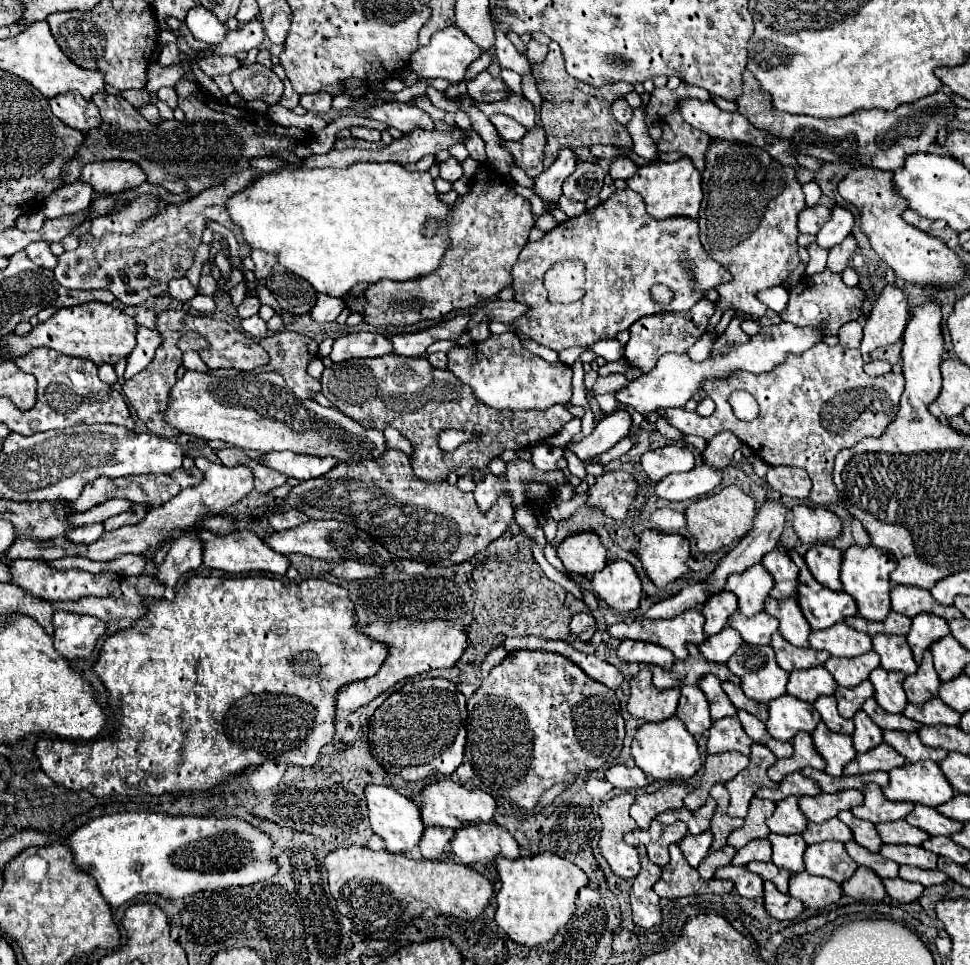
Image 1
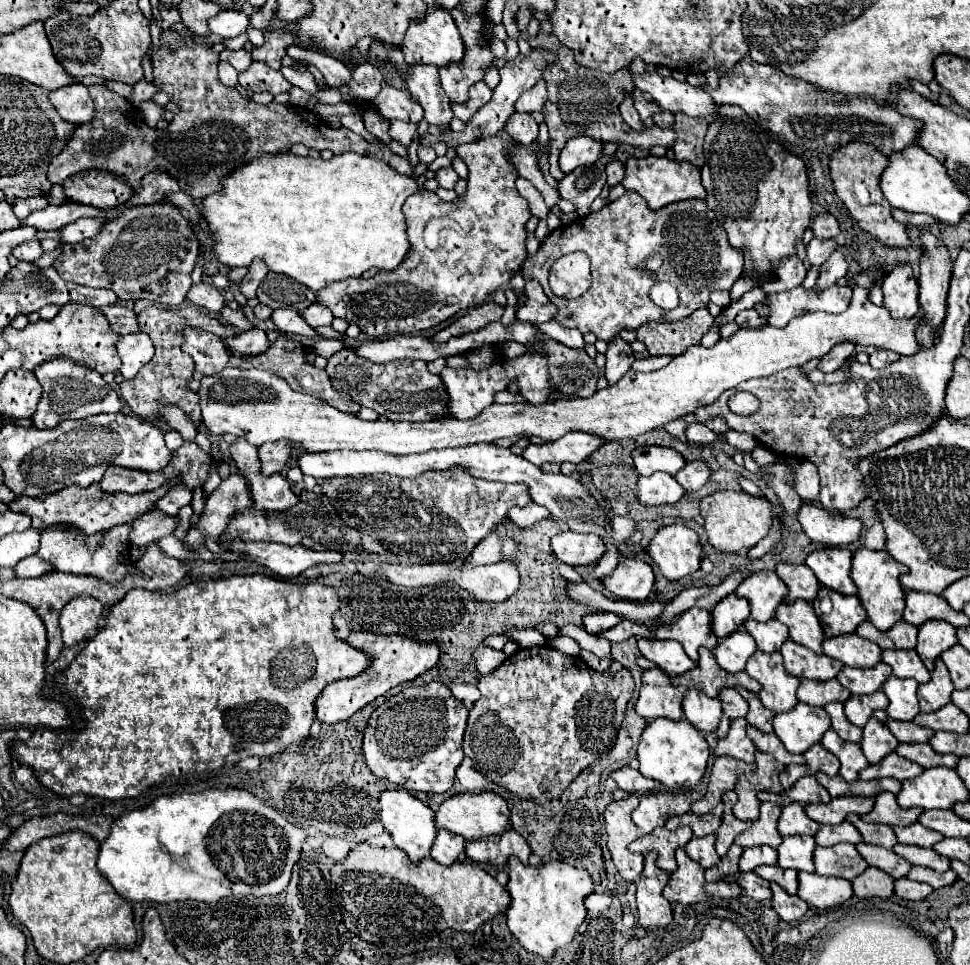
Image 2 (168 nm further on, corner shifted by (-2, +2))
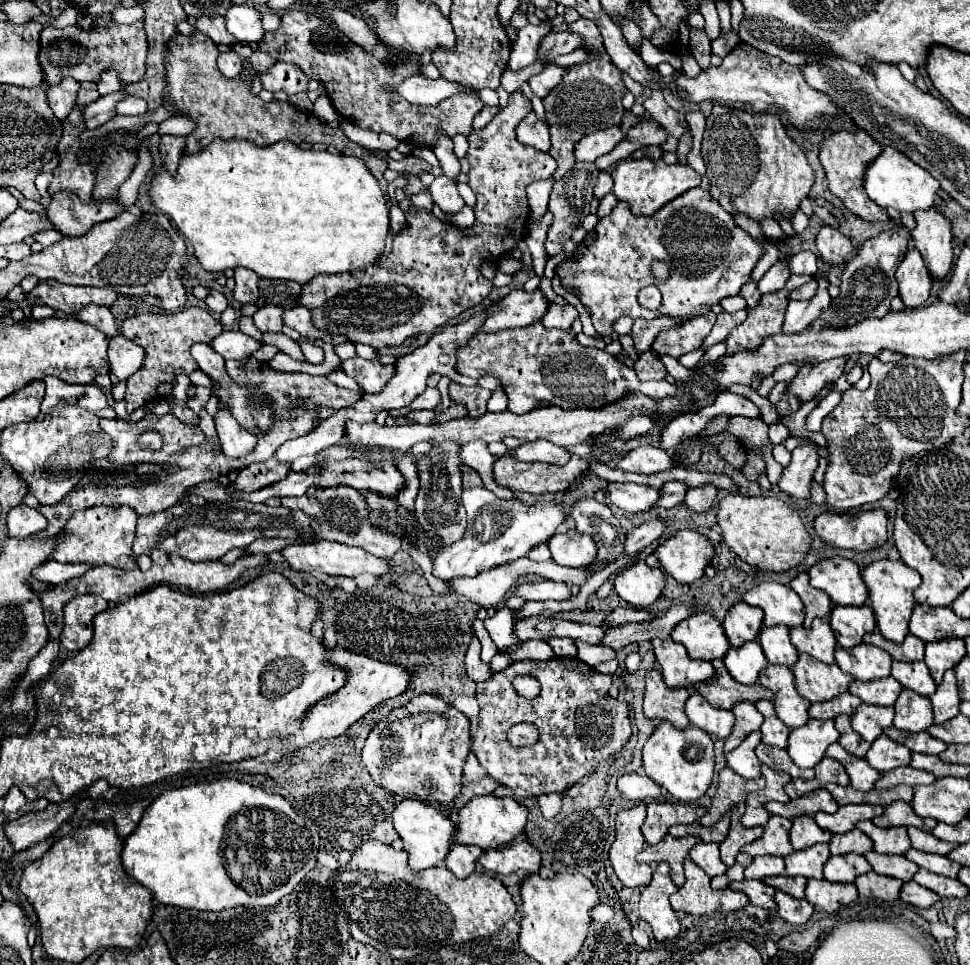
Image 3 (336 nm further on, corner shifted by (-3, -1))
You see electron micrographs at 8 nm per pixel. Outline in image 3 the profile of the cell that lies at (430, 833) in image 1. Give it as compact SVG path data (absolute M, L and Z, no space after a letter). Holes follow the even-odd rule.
M452 843L450 851L444 859L444 865L456 875L456 877L468 877L474 871L476 859L482 855L480 847L470 847L470 845L458 845Z

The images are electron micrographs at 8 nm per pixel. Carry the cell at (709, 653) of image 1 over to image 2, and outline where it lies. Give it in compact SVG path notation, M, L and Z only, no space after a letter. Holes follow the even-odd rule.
M733 632L733 636L723 638L717 648L713 650L717 664L727 670L727 672L743 672L747 660L755 654L757 644L753 640L753 636L749 636L747 632Z

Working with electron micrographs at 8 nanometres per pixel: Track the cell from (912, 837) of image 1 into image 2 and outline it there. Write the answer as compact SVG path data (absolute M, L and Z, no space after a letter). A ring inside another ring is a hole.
M921 824L913 826L895 826L893 828L897 834L897 840L901 844L911 844L911 846L921 846L921 848L933 848L943 836L939 832L933 832Z

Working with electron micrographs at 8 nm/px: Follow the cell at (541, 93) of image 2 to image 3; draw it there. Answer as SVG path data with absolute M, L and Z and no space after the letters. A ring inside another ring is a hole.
M548 65L542 73L538 73L538 75L530 77L530 79L528 79L528 85L530 85L530 89L532 89L532 93L534 93L536 97L544 99L544 97L552 91L552 87L556 87L556 85L558 85L558 81L562 79L562 75L564 75L564 73L566 73L566 69L564 69L564 67Z

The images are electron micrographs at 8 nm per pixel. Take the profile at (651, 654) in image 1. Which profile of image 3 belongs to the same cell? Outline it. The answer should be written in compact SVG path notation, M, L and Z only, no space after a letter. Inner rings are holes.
M672 639L652 641L652 645L668 687L692 687L694 683L704 683L714 675L714 667L708 661L690 659L686 649Z

